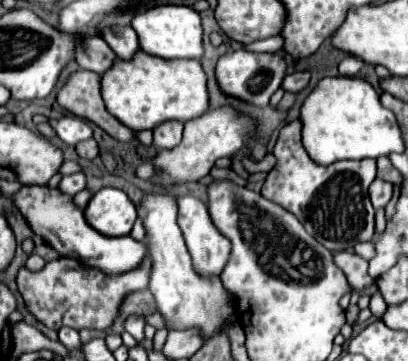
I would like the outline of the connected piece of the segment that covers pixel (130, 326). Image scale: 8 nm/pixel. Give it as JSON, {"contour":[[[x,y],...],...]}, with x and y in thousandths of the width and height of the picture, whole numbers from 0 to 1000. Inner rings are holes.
{"contour":[[[338,873],[314,878],[304,895],[306,914],[316,920],[338,950],[343,950],[355,936],[355,900],[355,881]]]}

